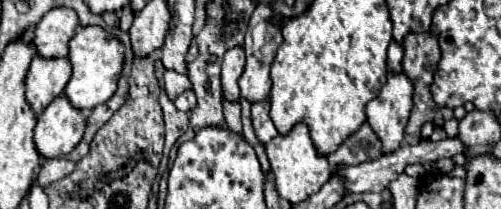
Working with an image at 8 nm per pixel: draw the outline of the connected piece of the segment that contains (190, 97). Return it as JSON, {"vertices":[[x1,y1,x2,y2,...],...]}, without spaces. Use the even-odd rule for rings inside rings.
{"vertices":[[187,89,187,91,183,91,181,95,175,97,175,107,179,111,191,111,195,107,195,99,197,99,195,93,191,89]]}

